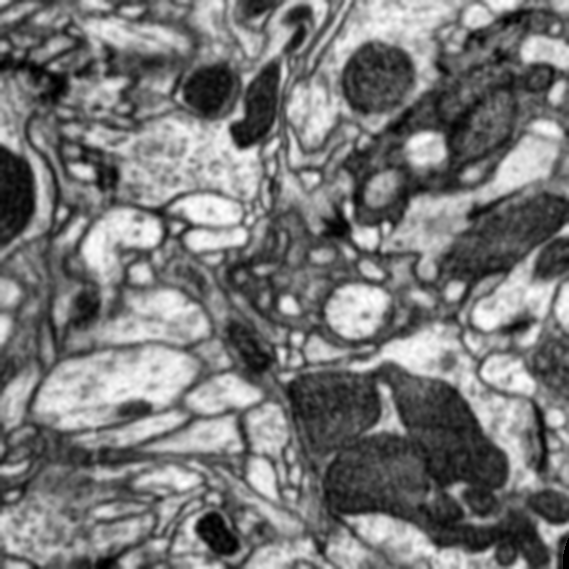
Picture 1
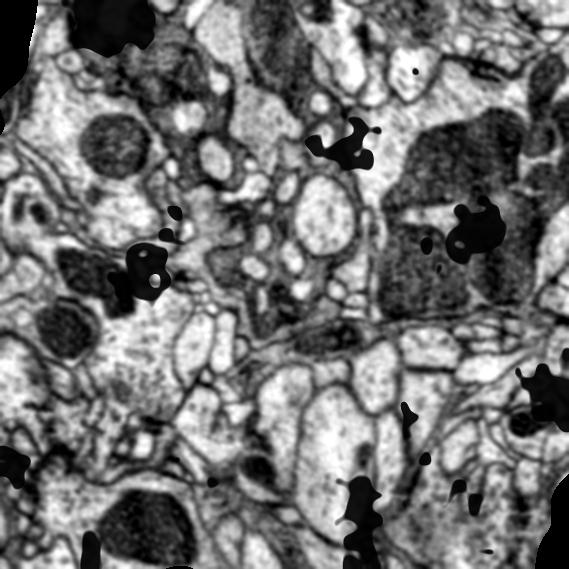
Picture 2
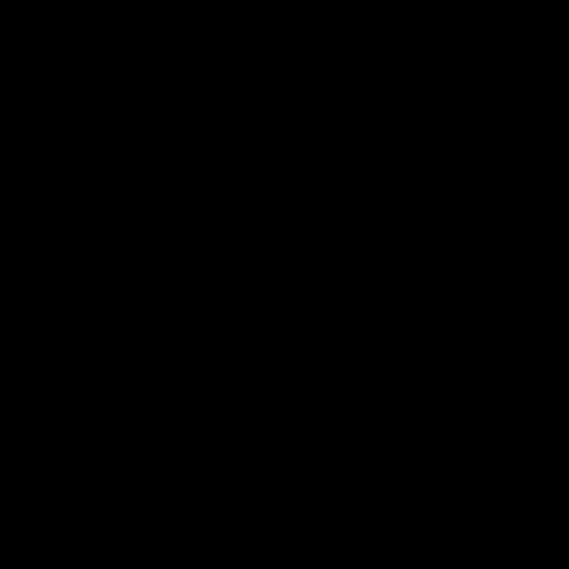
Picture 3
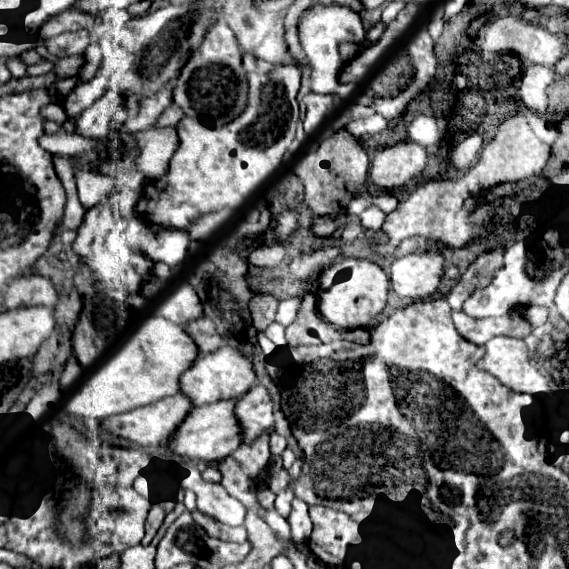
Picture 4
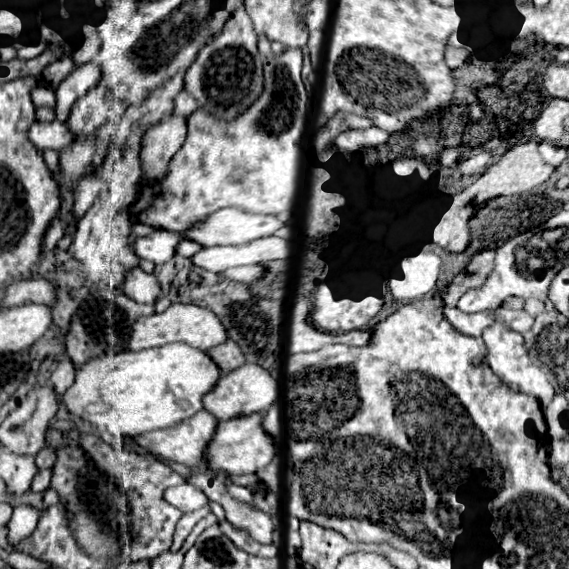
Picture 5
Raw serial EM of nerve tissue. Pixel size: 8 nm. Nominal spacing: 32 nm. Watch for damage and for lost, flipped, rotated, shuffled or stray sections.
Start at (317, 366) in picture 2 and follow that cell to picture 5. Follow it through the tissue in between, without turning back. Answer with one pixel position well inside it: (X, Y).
(227, 354)

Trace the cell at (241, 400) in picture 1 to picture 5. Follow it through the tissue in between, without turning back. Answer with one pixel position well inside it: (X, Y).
(246, 391)

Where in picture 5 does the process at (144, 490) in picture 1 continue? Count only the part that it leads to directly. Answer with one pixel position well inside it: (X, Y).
(187, 499)

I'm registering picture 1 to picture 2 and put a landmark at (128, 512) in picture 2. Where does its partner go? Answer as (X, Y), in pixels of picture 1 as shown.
(4, 167)

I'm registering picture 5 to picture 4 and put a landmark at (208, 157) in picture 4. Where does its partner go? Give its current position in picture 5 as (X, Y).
(212, 152)

